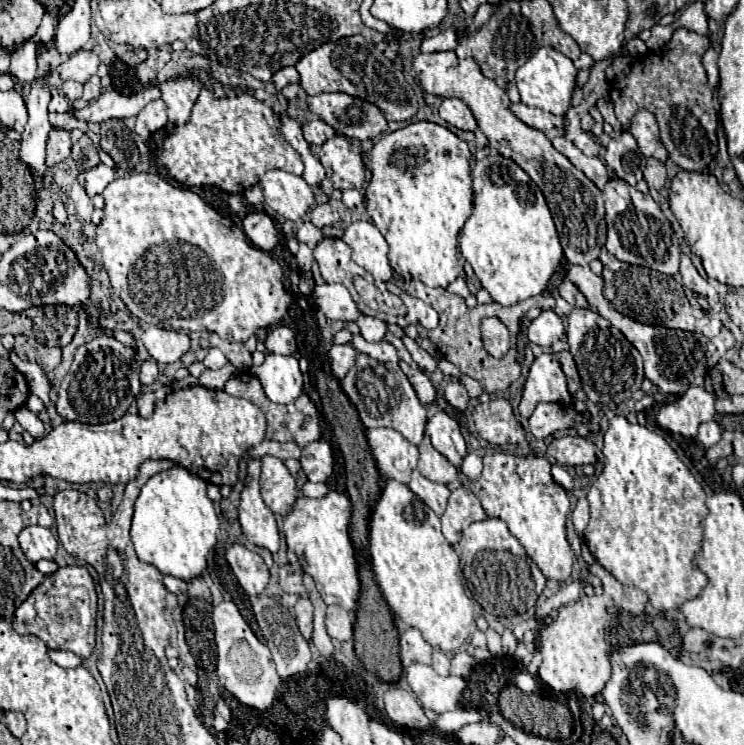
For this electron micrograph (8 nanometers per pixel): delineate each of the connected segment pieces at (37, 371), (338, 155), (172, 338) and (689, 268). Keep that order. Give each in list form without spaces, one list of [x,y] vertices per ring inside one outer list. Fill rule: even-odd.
[[[10,350],[10,361],[13,365],[27,377],[29,385],[31,385],[31,393],[39,395],[43,399],[43,403],[49,403],[49,381],[45,377],[45,371],[37,365],[37,363],[29,363],[29,361],[21,361],[15,357],[15,352]]]
[[[335,135],[321,145],[319,159],[327,171],[327,177],[333,181],[333,187],[339,191],[361,189],[365,181],[365,163],[363,153],[357,143],[351,143],[343,135]]]
[[[155,325],[145,329],[141,341],[157,363],[175,363],[181,359],[183,353],[189,351],[189,337],[185,333],[159,329]]]
[[[681,253],[679,277],[681,277],[681,283],[683,283],[687,289],[691,289],[693,293],[697,293],[697,295],[701,295],[701,297],[713,297],[713,295],[717,295],[717,291],[707,283],[707,279],[703,279],[703,277],[697,273],[695,265],[691,263],[691,259],[689,259],[687,255],[683,255],[683,253]]]

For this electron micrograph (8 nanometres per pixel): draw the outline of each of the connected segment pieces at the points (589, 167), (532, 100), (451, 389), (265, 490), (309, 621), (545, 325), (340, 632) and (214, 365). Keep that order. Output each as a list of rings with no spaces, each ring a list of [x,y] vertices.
[[[555,137],[551,143],[553,143],[553,147],[555,147],[559,153],[563,153],[577,169],[581,169],[581,171],[603,191],[605,183],[607,183],[611,177],[609,177],[609,171],[607,171],[607,167],[601,163],[599,157],[587,157],[587,155],[583,155],[583,153],[581,153],[569,139],[565,139],[565,137]]]
[[[541,47],[525,65],[521,65],[515,73],[517,89],[521,95],[521,101],[529,107],[537,107],[543,111],[549,111],[553,115],[565,115],[571,107],[571,95],[575,89],[575,77],[577,69],[573,67],[573,61],[559,53],[553,47]]]
[[[451,379],[451,381],[447,383],[447,387],[445,387],[445,399],[447,399],[455,409],[459,409],[459,411],[465,411],[467,405],[469,405],[469,395],[467,395],[463,383],[457,381],[457,379]]]
[[[265,455],[261,459],[261,495],[267,507],[277,515],[287,515],[297,499],[297,485],[285,463],[277,457]]]
[[[299,599],[293,607],[295,617],[297,617],[297,625],[301,629],[301,635],[309,641],[311,633],[313,633],[313,605],[309,599]]]
[[[541,311],[541,315],[529,325],[529,341],[541,347],[551,347],[563,337],[563,333],[563,321],[555,311]]]
[[[329,605],[325,625],[327,625],[327,633],[331,635],[331,639],[337,639],[337,641],[353,639],[353,621],[351,621],[351,615],[343,607]]]
[[[213,347],[207,349],[207,355],[203,359],[203,365],[207,369],[221,369],[225,363],[227,363],[227,357],[219,349],[213,349]]]

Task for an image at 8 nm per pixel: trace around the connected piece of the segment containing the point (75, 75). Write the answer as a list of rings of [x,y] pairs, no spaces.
[[[77,51],[71,57],[67,57],[63,63],[55,67],[55,73],[63,81],[77,81],[77,83],[87,83],[89,77],[97,73],[99,67],[99,57],[93,51]]]

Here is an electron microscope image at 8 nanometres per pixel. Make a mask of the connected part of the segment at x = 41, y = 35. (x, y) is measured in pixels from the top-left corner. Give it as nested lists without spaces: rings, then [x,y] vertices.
[[[45,13],[35,37],[31,41],[37,41],[37,43],[49,43],[55,35],[55,25],[57,21],[49,13]]]

